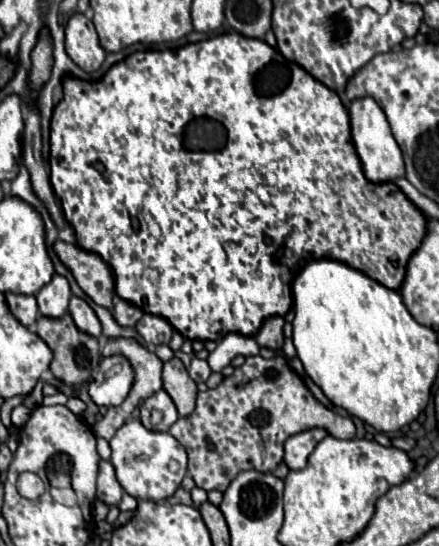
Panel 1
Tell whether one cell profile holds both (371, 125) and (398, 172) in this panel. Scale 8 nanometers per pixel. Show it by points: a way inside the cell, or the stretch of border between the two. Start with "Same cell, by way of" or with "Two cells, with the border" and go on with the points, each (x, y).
Same cell, by way of (389, 146)

